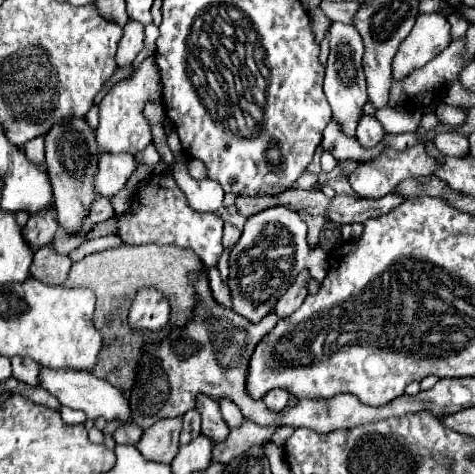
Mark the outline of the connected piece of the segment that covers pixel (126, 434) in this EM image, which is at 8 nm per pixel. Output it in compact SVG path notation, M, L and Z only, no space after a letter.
M123 424L113 432L113 438L117 444L137 444L137 440L141 438L143 430L135 424Z

